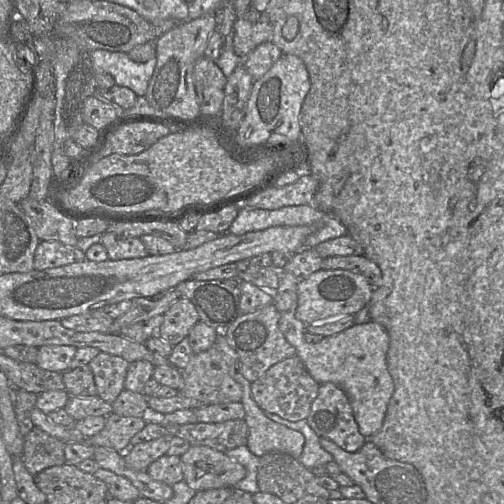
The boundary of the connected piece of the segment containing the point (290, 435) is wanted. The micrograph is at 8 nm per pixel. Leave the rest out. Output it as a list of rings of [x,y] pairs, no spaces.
[[[219,334],[216,338],[215,345],[225,355],[225,361],[229,367],[231,377],[242,387],[241,403],[245,409],[245,422],[248,426],[247,447],[256,456],[261,457],[270,452],[281,452],[298,459],[304,446],[304,436],[299,431],[290,429],[282,424],[276,423],[264,415],[263,411],[254,401],[251,391],[251,382],[249,382],[241,371],[241,363],[236,351],[230,346],[224,334]]]

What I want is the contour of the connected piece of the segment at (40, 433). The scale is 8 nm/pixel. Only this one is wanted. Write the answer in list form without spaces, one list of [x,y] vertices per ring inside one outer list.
[[[34,428],[24,437],[22,461],[27,471],[35,476],[52,466],[66,463],[65,442],[40,428]]]

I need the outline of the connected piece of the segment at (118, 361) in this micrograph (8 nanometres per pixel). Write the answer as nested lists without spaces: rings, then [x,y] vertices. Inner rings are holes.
[[[100,352],[89,366],[94,375],[97,395],[107,403],[113,404],[125,389],[129,362],[122,357]]]

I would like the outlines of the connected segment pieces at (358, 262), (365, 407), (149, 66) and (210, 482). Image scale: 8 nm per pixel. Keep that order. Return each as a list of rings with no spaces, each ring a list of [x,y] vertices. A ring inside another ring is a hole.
[[[331,256],[323,259],[321,267],[323,270],[349,270],[363,275],[373,288],[381,285],[380,267],[366,256]]]
[[[280,269],[279,286],[274,292],[274,305],[279,314],[279,330],[296,350],[311,377],[323,384],[331,382],[347,395],[359,432],[370,438],[382,426],[388,402],[394,391],[394,384],[387,369],[386,355],[389,336],[386,330],[372,320],[354,324],[349,328],[324,336],[318,343],[308,343],[304,339],[306,324],[296,318],[298,303],[298,281],[296,277]]]
[[[102,49],[91,52],[91,60],[96,74],[110,74],[117,85],[131,89],[138,97],[146,95],[157,64],[156,57],[138,63],[128,53]]]
[[[191,446],[180,459],[184,480],[196,492],[235,487],[247,474],[244,466],[207,446]]]

